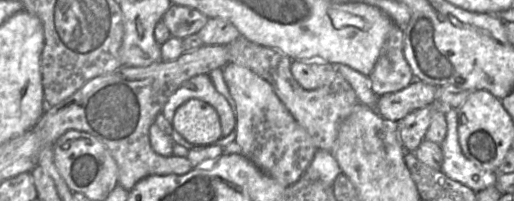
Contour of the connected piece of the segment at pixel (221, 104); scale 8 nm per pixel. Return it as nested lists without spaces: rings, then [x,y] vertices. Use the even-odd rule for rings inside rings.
[[[199,74],[181,84],[161,110],[166,120],[173,121],[177,108],[190,99],[198,99],[211,105],[217,112],[221,124],[221,137],[226,137],[236,127],[236,118],[231,106],[213,85],[208,74]]]

